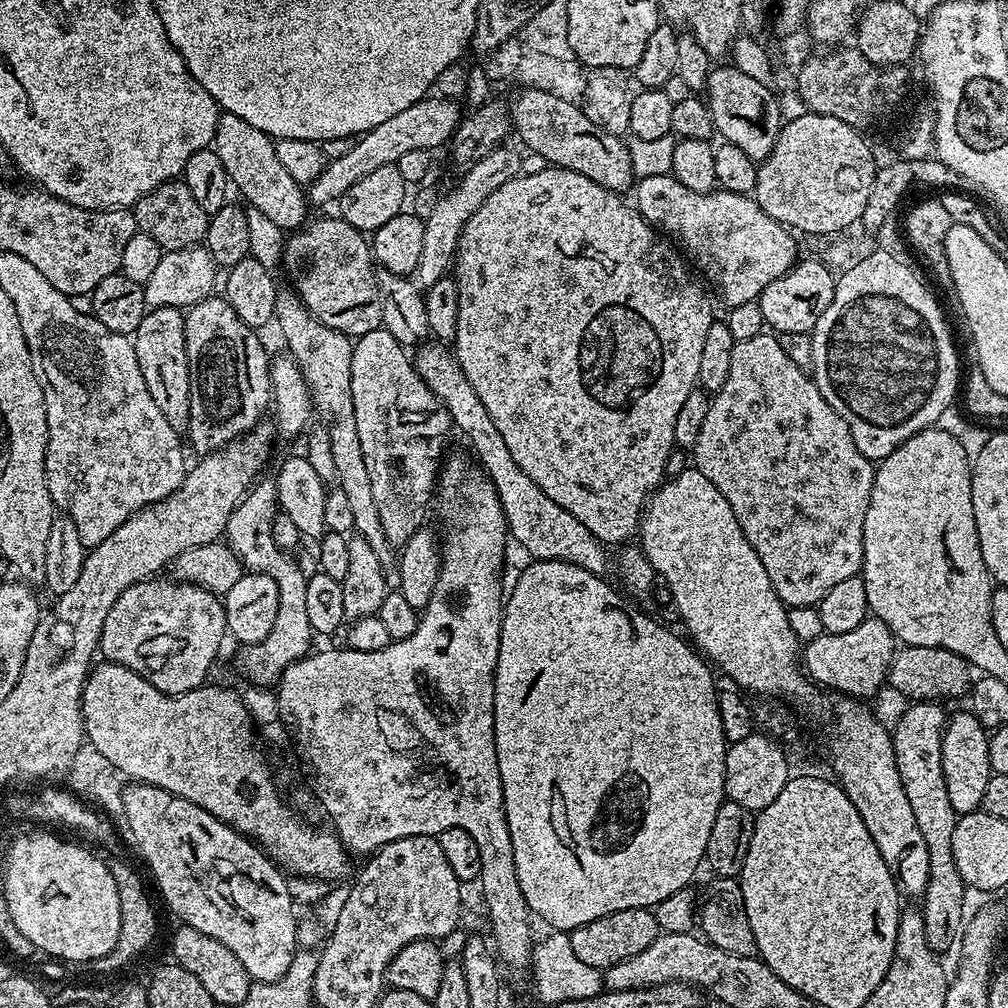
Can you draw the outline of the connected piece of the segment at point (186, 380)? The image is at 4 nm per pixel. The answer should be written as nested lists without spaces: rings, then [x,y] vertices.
[[[154,308],[145,311],[138,330],[134,333],[136,357],[146,378],[146,390],[158,405],[158,410],[166,414],[166,422],[177,430],[187,429],[190,418],[190,366],[186,354],[188,329],[186,316],[179,308]]]

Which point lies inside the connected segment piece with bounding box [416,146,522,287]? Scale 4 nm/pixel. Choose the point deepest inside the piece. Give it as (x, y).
(442, 229)

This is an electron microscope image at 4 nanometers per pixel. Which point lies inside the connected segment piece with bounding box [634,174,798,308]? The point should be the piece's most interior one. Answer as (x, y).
(740, 249)

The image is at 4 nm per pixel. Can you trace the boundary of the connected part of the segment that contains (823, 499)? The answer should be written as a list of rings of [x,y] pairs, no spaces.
[[[761,334],[754,338],[737,340],[734,346],[734,354],[730,361],[730,375],[726,378],[726,383],[722,385],[722,390],[718,390],[711,397],[708,409],[706,410],[706,419],[702,422],[702,434],[698,434],[696,444],[690,450],[690,456],[693,456],[694,467],[730,502],[734,510],[734,518],[738,518],[738,526],[742,526],[742,534],[746,534],[746,542],[754,546],[758,558],[762,558],[762,566],[766,566],[766,574],[770,574],[770,582],[778,594],[778,598],[788,608],[797,608],[798,606],[816,606],[819,605],[826,594],[830,594],[833,586],[838,586],[838,582],[843,582],[845,578],[857,575],[864,567],[864,523],[866,522],[866,510],[870,506],[870,494],[872,493],[872,483],[876,477],[873,461],[865,458],[862,450],[854,446],[854,434],[850,434],[850,426],[822,398],[815,380],[805,369],[794,366],[790,362],[790,354],[782,350],[779,339],[772,334]]]

